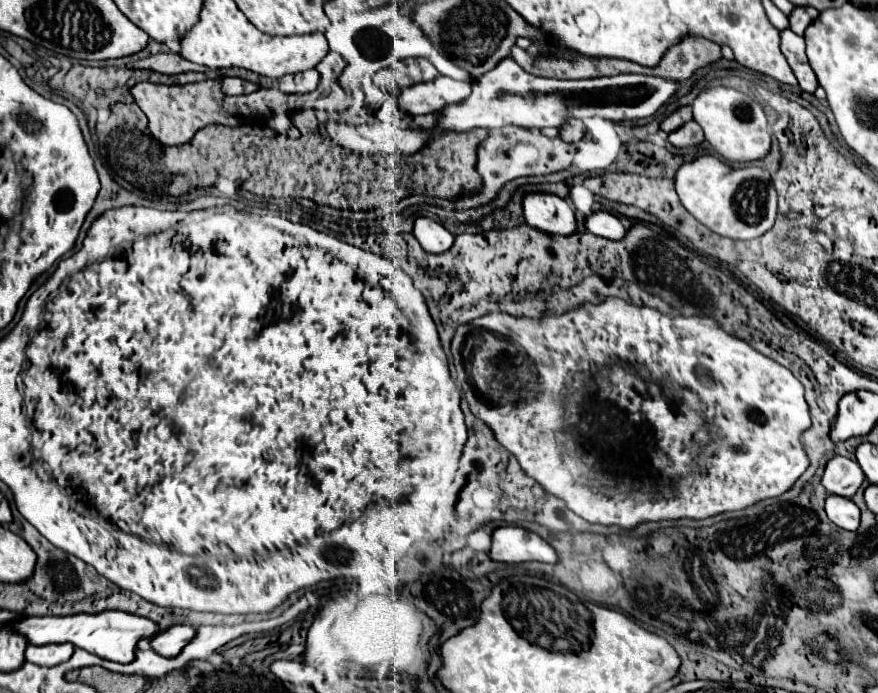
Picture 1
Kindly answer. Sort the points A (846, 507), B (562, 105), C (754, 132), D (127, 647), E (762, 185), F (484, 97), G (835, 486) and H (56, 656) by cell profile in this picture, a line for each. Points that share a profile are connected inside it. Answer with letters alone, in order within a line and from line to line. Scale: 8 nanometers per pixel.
A
B F
C
D
E
G
H

